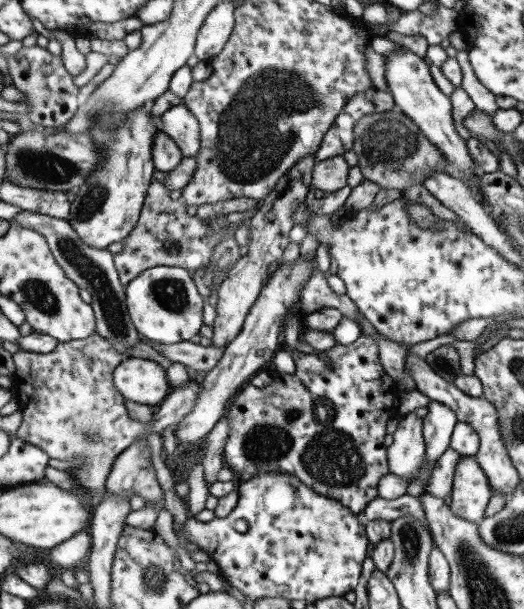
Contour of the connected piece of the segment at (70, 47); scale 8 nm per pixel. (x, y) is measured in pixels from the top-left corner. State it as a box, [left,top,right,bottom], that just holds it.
[29,17,86,76]

